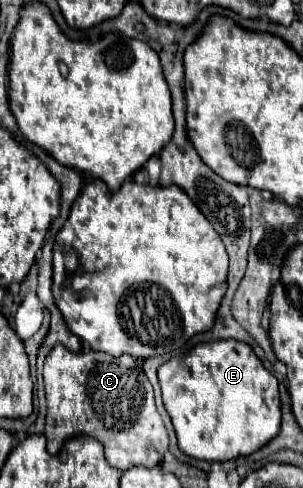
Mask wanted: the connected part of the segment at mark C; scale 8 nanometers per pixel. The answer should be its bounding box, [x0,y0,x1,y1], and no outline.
[43,345,167,471]

